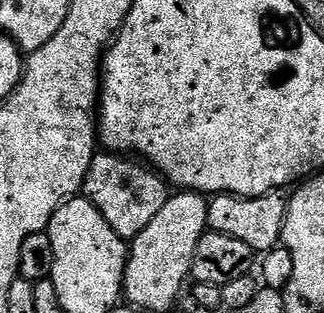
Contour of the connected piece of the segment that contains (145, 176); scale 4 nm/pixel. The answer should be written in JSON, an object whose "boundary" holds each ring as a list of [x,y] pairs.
{"boundary":[[[121,153],[101,154],[94,154],[91,169],[87,169],[84,198],[89,199],[99,213],[103,213],[103,221],[115,229],[120,239],[131,241],[143,233],[143,229],[147,229],[147,225],[151,225],[151,220],[158,215],[159,209],[167,205],[171,194],[170,184],[152,166],[136,158]]]}

